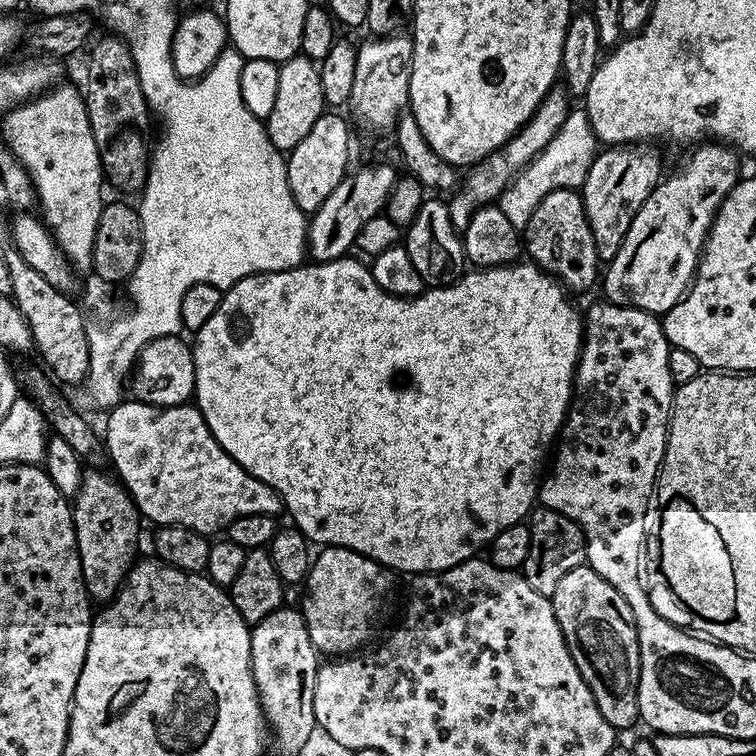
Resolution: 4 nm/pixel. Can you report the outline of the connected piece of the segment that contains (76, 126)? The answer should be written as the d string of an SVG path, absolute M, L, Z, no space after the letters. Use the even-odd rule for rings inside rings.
M67 82L25 100L3 117L4 139L9 152L32 180L39 215L52 239L76 270L91 269L95 231L106 203L104 168L90 130L83 91Z

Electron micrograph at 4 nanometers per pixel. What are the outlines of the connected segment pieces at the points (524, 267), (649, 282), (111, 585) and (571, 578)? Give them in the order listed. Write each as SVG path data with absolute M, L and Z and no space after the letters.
M352 259L307 262L308 264L301 263L299 266L283 268L280 272L259 272L253 276L243 276L236 285L227 289L220 297L218 310L214 310L214 314L210 314L210 322L206 322L206 326L202 326L194 336L194 340L196 340L196 342L194 341L196 361L194 404L204 416L206 426L212 431L214 438L222 446L222 450L226 450L226 454L233 456L251 476L266 482L266 486L270 486L280 494L283 507L286 512L288 508L289 514L292 515L291 523L299 528L313 545L349 548L358 554L369 556L371 560L376 560L385 568L395 570L397 573L399 573L398 571L408 572L407 574L442 572L446 568L453 568L455 564L460 564L464 560L473 559L477 555L476 548L482 547L483 544L484 547L491 545L492 539L498 533L521 523L533 511L534 501L538 496L538 481L541 479L540 451L548 447L551 449L557 443L564 427L564 419L568 417L568 406L572 402L576 363L580 357L580 345L584 343L582 312L567 300L569 297L560 281L554 279L548 272L543 272L537 264L531 262L517 262L502 268L468 270L457 278L455 284L445 284L442 288L428 286L418 295L409 298L387 293L375 281L371 267L367 263L359 264L358 261Z
M704 142L697 148L673 176L661 179L650 198L642 202L642 210L634 214L622 250L607 261L602 276L603 299L607 303L663 314L688 291L716 212L742 176L741 157L729 145Z
M88 470L84 473L84 481L80 483L80 488L76 491L74 503L71 505L72 521L76 531L76 549L80 555L80 565L84 575L84 585L89 597L93 601L107 602L116 595L120 585L128 576L134 561L137 559L136 543L140 540L140 524L142 517L128 495L127 488L120 483L115 475L107 476L104 470Z
M581 566L570 570L570 574L565 574L562 582L558 582L558 590L554 590L554 594L550 598L552 609L558 618L558 626L564 635L566 646L570 650L570 654L574 658L574 662L578 666L578 670L582 674L582 678L586 682L586 686L590 686L590 690L594 694L594 702L598 702L598 710L602 710L602 718L606 718L606 722L610 722L610 726L617 730L628 728L632 723L640 720L640 707L638 706L638 682L640 681L640 643L638 642L638 634L636 633L636 623L632 617L630 606L626 602L626 598L622 598L622 594L618 594L618 590L614 586L610 586L610 582L606 582L606 578L602 578L600 573L587 566Z

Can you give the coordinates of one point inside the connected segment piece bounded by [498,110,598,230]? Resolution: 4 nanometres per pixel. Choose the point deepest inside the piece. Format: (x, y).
(564, 164)

